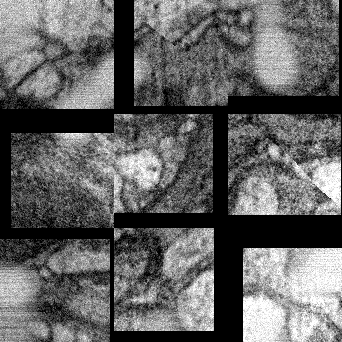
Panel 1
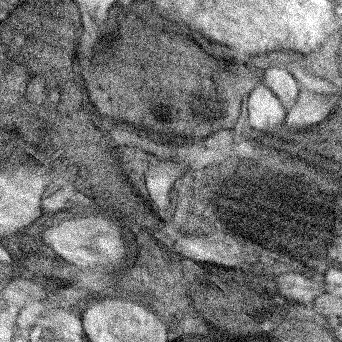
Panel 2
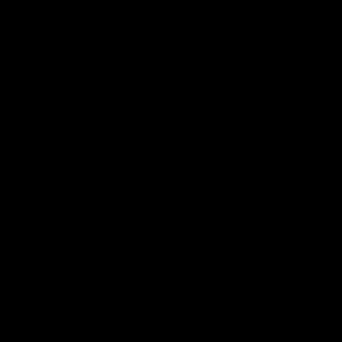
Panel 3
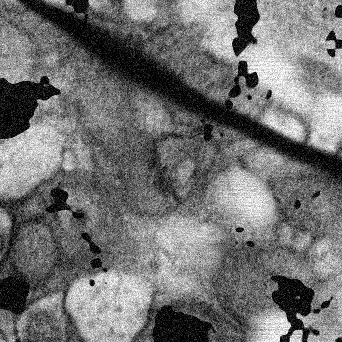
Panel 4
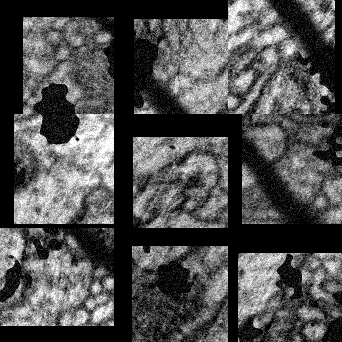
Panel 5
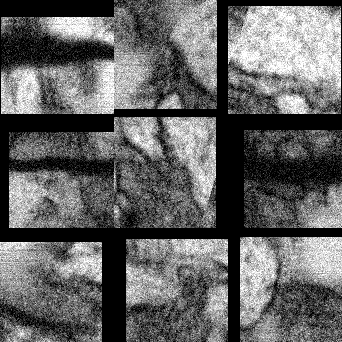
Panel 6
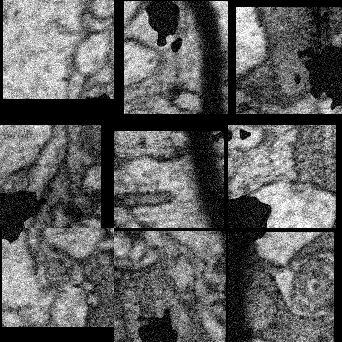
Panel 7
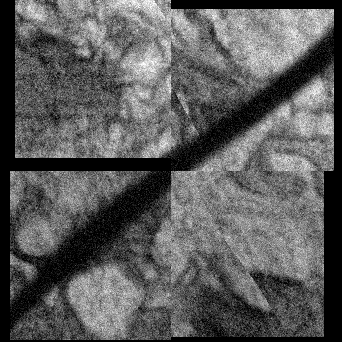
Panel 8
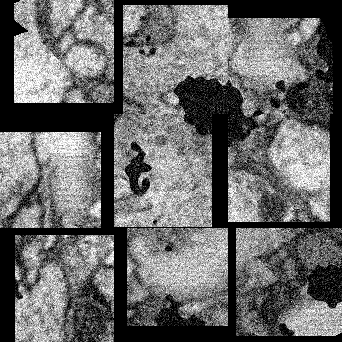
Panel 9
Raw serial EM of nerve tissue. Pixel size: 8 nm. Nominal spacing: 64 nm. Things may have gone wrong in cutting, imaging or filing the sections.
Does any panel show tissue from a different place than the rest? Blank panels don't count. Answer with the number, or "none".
5

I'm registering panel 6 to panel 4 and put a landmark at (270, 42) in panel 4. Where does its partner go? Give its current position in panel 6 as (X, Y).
(283, 59)

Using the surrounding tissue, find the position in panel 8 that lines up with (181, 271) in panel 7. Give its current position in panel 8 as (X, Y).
(110, 143)

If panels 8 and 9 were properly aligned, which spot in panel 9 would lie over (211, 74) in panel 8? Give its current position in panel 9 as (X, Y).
(51, 197)

